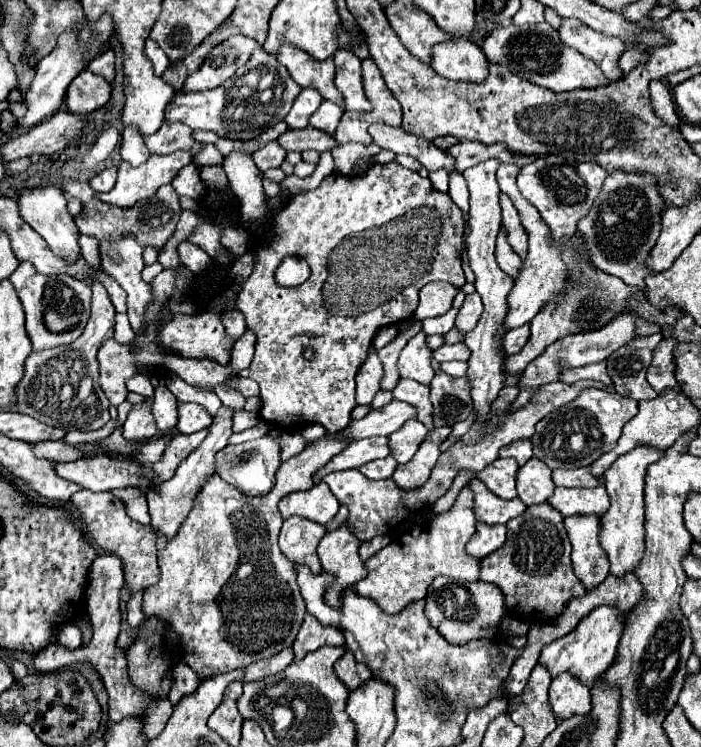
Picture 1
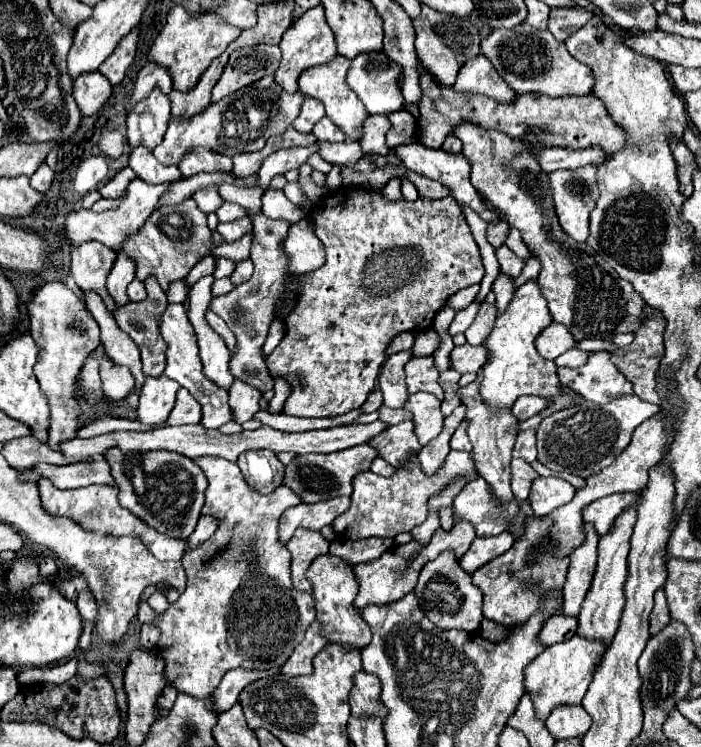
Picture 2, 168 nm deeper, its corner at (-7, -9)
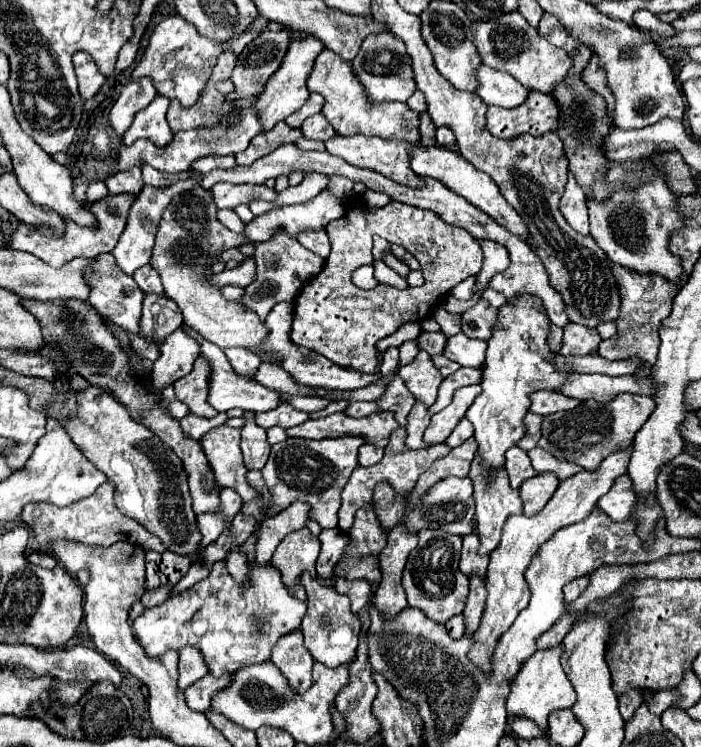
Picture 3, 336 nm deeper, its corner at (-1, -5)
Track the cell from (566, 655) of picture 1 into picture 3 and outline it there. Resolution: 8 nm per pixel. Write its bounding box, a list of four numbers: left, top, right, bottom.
[506,645,576,731]

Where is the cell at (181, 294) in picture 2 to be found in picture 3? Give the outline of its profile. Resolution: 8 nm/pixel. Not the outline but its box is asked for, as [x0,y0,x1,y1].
[214,257,256,287]

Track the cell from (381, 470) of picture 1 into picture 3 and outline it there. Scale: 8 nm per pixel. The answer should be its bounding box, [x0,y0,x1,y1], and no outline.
[358,443,384,467]

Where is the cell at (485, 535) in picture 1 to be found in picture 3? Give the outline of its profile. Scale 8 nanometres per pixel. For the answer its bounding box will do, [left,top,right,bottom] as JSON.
[460,533,488,575]

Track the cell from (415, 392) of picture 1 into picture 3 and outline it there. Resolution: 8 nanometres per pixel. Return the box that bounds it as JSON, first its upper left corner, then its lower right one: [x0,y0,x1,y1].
[406,403,430,449]

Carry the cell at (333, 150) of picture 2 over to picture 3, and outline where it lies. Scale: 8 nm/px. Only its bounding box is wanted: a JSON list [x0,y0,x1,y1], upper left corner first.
[324,135,422,187]

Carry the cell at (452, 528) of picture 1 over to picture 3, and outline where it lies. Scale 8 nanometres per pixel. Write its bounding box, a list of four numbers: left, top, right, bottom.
[334,577,372,613]

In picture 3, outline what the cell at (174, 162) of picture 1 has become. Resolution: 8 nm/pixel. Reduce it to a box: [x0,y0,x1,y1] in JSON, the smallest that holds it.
[8,195,134,267]

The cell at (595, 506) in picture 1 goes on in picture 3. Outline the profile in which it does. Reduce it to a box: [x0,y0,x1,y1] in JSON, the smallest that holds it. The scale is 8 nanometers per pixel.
[596,475,638,521]

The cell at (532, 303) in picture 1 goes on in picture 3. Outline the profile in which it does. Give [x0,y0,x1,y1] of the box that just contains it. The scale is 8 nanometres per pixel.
[466,295,574,467]

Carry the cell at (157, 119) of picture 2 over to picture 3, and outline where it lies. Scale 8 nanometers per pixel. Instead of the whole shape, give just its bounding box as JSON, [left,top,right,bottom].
[124,95,172,145]

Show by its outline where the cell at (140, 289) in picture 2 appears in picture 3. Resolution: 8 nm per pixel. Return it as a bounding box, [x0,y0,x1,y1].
[132,265,164,293]

